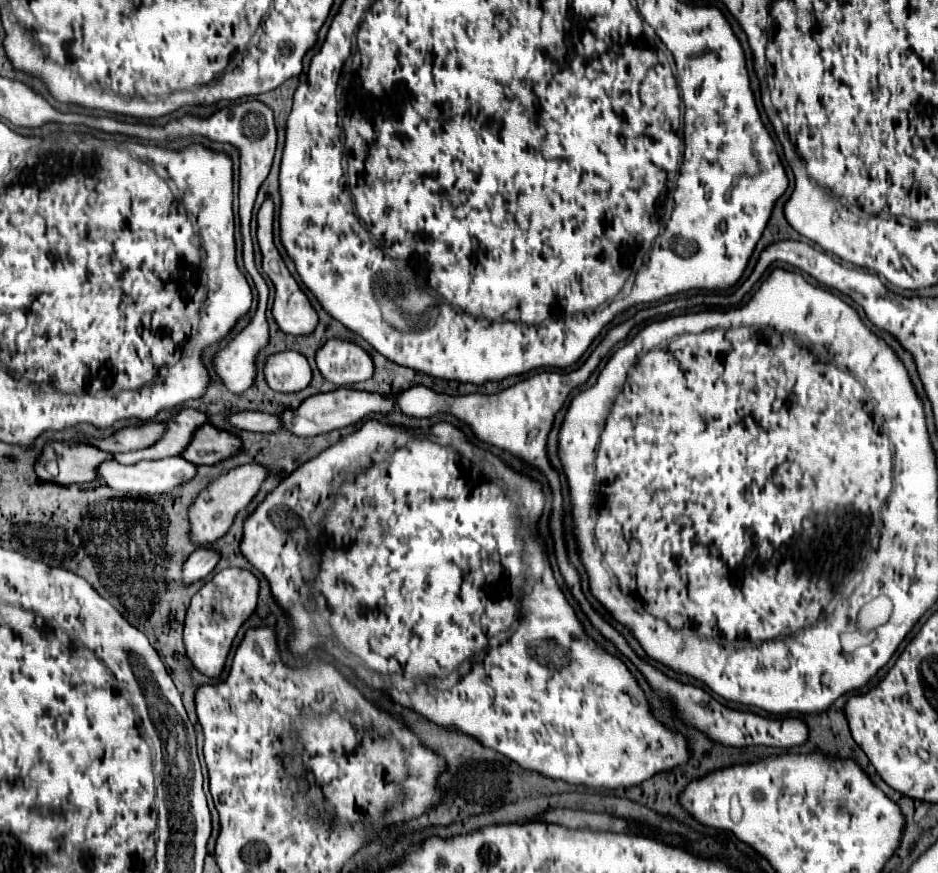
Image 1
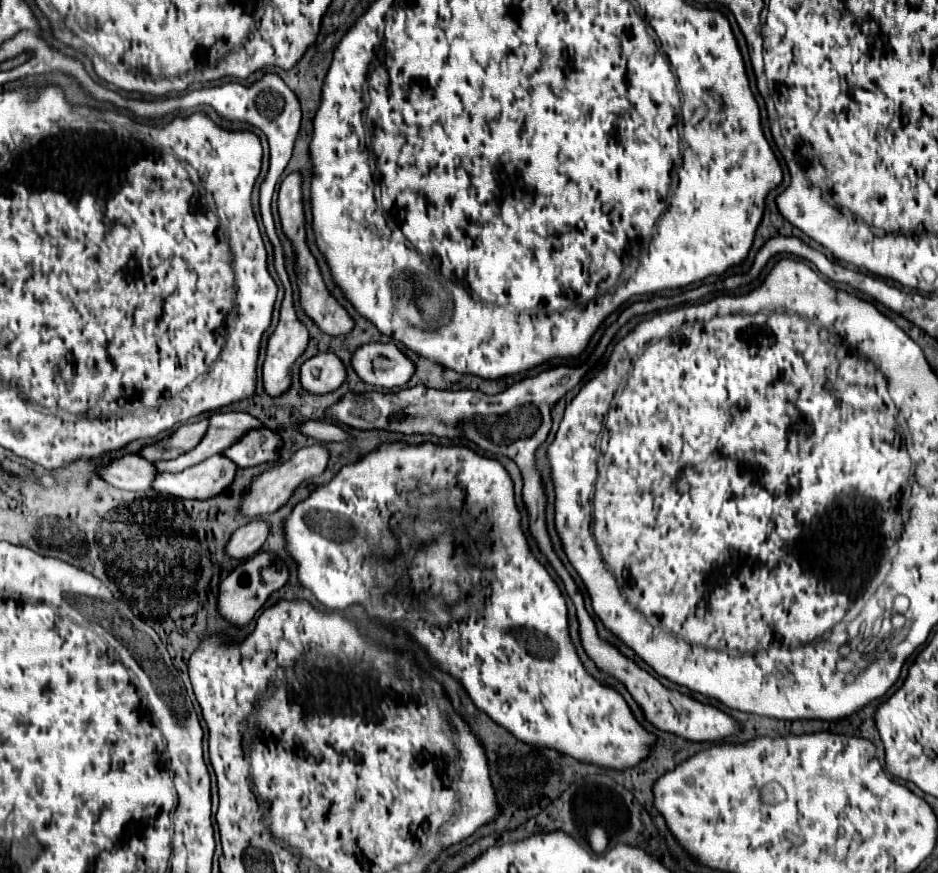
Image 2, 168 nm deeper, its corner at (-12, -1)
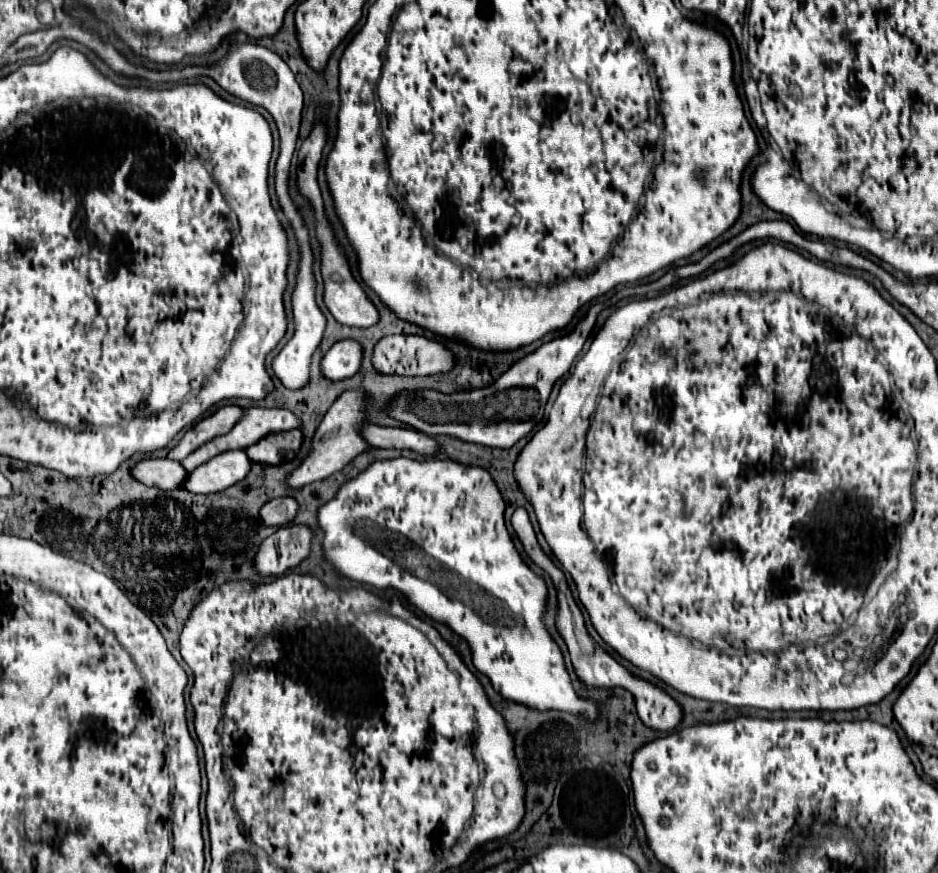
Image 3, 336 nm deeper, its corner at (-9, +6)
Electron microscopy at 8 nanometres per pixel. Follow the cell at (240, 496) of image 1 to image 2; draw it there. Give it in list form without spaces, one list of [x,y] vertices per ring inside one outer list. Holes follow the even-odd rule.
[[[313,444],[313,446],[301,448],[299,452],[293,454],[291,460],[263,472],[259,478],[255,478],[255,482],[251,484],[251,488],[243,496],[241,512],[247,516],[263,516],[263,514],[277,512],[281,506],[285,506],[289,502],[289,498],[301,486],[303,480],[311,480],[313,476],[321,476],[323,470],[327,468],[327,462],[329,462],[329,450],[325,446]]]

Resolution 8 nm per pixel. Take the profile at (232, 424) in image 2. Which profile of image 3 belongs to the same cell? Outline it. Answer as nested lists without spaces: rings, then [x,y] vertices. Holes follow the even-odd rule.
[[[244,407],[244,415],[228,435],[220,435],[216,439],[210,439],[204,443],[204,447],[198,447],[188,455],[188,467],[186,471],[192,471],[194,467],[202,465],[204,461],[212,459],[214,455],[220,455],[228,449],[244,449],[252,443],[256,443],[260,437],[274,433],[274,431],[288,431],[300,427],[300,421],[296,415],[292,415],[288,409],[260,409],[260,407]]]

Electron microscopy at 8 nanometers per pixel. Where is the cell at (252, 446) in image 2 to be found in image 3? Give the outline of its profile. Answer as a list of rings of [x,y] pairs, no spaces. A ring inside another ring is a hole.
[[[280,431],[280,435],[264,435],[260,443],[252,443],[252,447],[246,447],[246,455],[252,461],[268,463],[268,465],[280,465],[284,461],[290,461],[302,443],[302,431]]]

